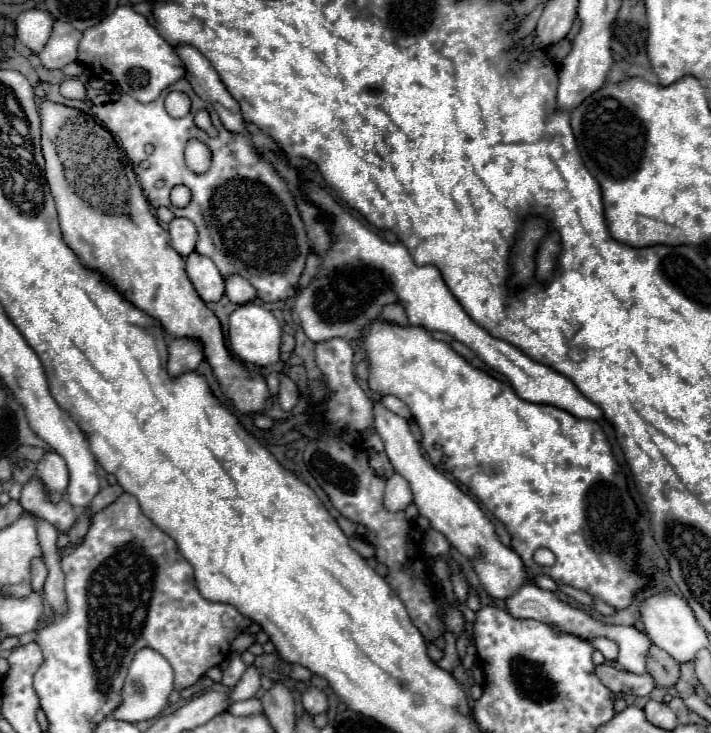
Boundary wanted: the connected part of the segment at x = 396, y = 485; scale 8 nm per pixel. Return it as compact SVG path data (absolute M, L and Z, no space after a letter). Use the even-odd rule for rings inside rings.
M394 472L386 484L386 496L384 496L386 508L398 512L404 510L410 502L412 502L412 490L408 488L408 482Z

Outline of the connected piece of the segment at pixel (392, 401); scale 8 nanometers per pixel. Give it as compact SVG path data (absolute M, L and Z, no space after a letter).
M383 396L381 399L382 404L388 408L388 410L392 410L394 414L398 414L398 416L402 416L402 418L406 418L406 420L410 420L410 412L408 412L408 408L406 408L406 404L400 400L400 398L396 398L396 396Z

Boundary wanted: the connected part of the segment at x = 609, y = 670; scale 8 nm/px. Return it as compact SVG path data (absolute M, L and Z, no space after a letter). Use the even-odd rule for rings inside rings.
M610 662L596 666L596 676L602 680L602 684L620 694L632 694L632 696L648 696L654 690L654 680L648 674L632 674L614 668Z

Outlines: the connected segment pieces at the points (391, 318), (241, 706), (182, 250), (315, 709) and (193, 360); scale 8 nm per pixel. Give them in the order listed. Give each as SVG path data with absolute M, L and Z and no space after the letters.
M388 304L382 314L380 314L380 320L384 322L390 322L390 324L398 324L398 326L406 326L408 324L408 318L406 318L406 312L400 304Z
M248 698L242 702L234 702L228 712L232 712L234 716L254 716L254 714L264 714L262 704L258 698Z
M174 218L170 222L170 238L172 238L172 248L180 256L188 256L194 252L196 246L196 226L188 218Z
M308 686L302 694L302 704L304 704L306 712L316 716L316 714L322 714L328 710L328 696L320 688Z
M172 338L168 342L168 352L168 372L172 376L178 376L186 370L196 370L204 360L202 342L196 338Z

